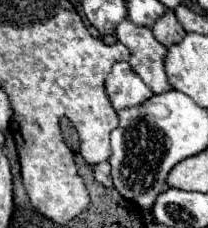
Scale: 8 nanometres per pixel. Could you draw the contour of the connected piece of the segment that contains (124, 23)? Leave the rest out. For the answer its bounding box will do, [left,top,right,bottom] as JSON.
[113,18,171,94]

